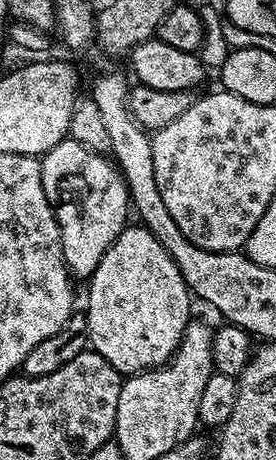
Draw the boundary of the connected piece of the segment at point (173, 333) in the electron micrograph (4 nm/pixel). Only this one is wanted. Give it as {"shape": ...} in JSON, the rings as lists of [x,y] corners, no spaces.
{"shape":[[[141,223],[127,224],[126,228],[108,247],[104,259],[88,279],[90,290],[86,293],[87,335],[89,348],[99,353],[117,373],[133,375],[145,373],[147,369],[157,369],[173,357],[182,342],[186,326],[192,320],[190,301],[192,294],[187,289],[172,255],[164,251],[162,244]]]}

